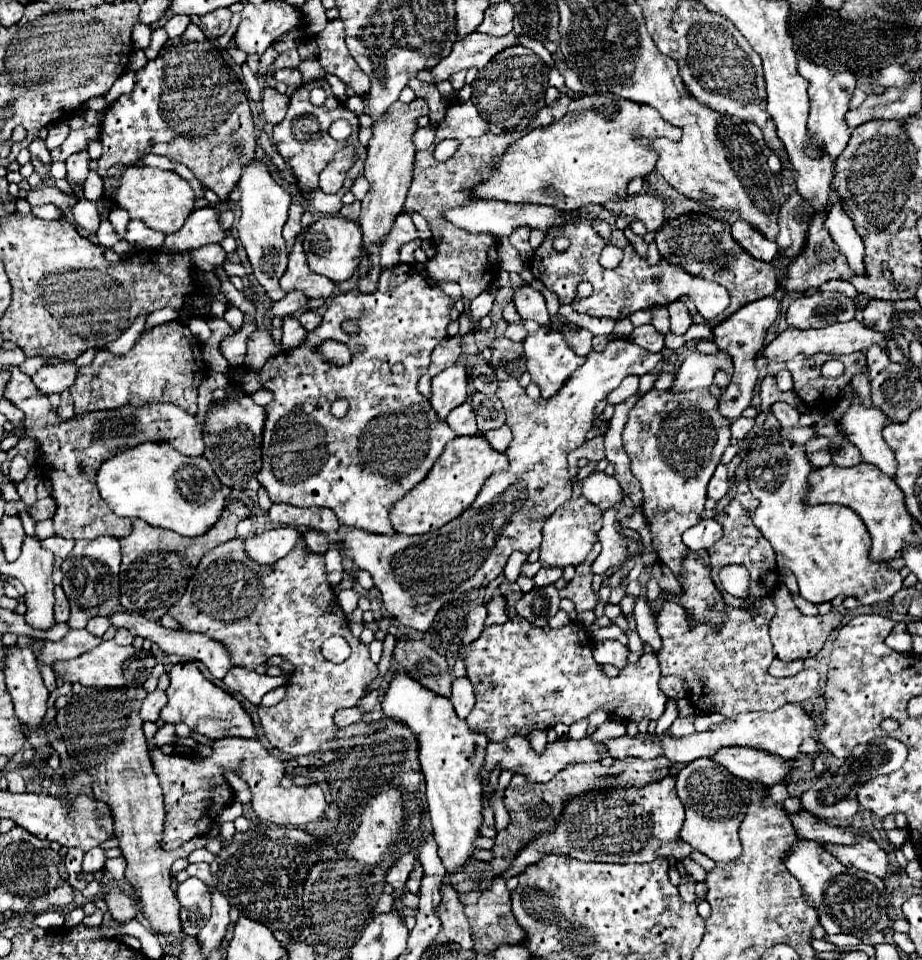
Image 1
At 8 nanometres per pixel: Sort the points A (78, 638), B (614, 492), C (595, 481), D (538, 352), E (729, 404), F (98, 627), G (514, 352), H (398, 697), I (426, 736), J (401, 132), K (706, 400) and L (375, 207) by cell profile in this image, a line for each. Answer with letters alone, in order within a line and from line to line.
A
B C
D
E
F
G
H I
J L
K

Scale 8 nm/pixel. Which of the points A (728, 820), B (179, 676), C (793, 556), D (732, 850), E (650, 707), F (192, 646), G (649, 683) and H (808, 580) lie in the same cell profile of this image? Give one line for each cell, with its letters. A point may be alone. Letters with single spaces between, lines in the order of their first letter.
A D
B
C H
E G
F

